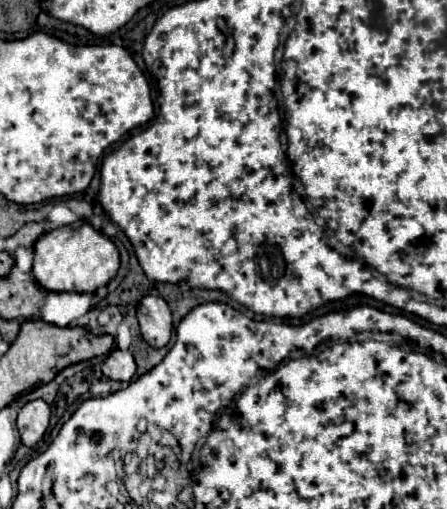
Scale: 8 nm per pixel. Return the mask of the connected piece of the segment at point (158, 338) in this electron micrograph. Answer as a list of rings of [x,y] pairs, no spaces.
[[[143,296],[137,308],[137,318],[143,338],[155,346],[163,348],[171,338],[171,310],[161,296]]]

